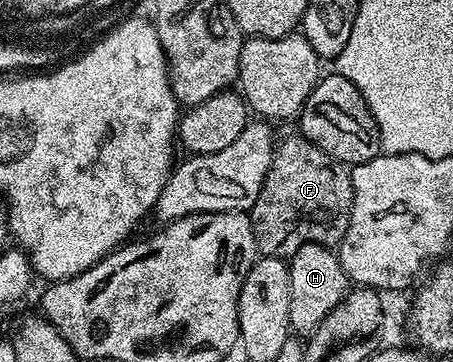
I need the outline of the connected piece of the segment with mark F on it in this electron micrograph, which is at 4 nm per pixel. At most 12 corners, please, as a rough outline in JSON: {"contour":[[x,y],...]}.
{"contour":[[301,135],[277,142],[248,211],[259,254],[337,246],[350,169]]}

